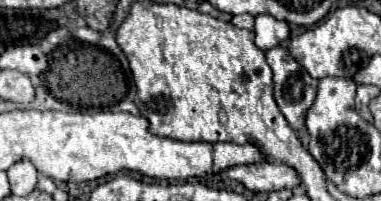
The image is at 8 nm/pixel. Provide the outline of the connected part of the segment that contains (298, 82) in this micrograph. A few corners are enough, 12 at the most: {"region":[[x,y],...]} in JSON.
{"region":[[283,48],[265,52],[275,102],[293,130],[317,94],[317,80]]}

